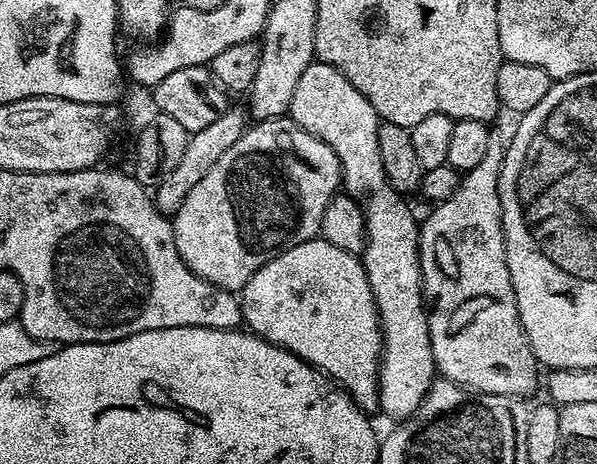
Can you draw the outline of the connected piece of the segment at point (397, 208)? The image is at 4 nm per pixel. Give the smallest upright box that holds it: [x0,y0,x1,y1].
[288,60,437,419]

